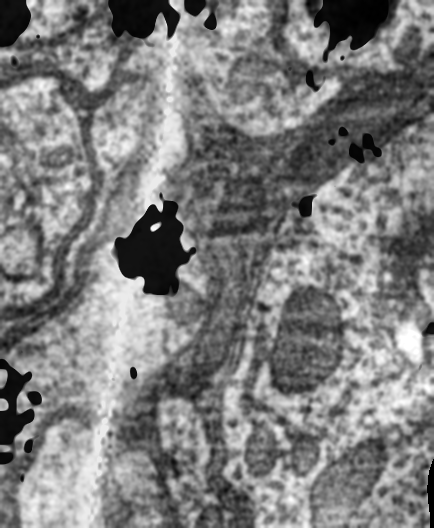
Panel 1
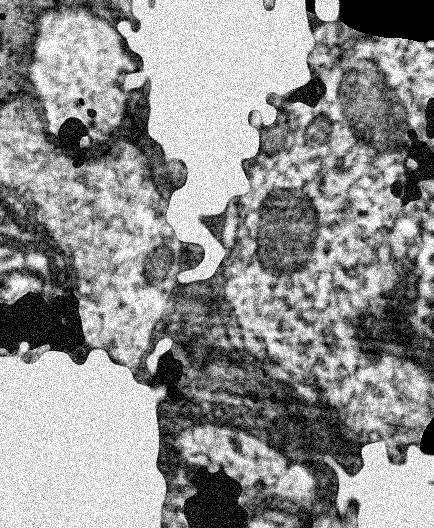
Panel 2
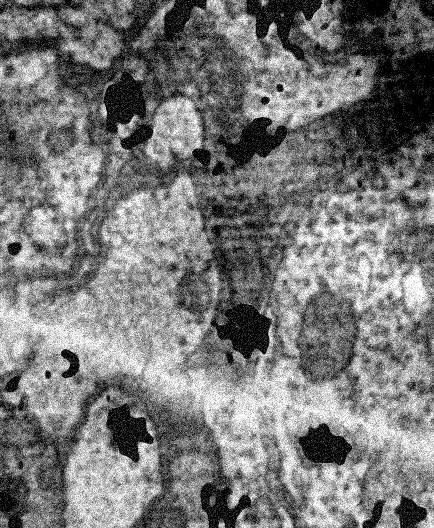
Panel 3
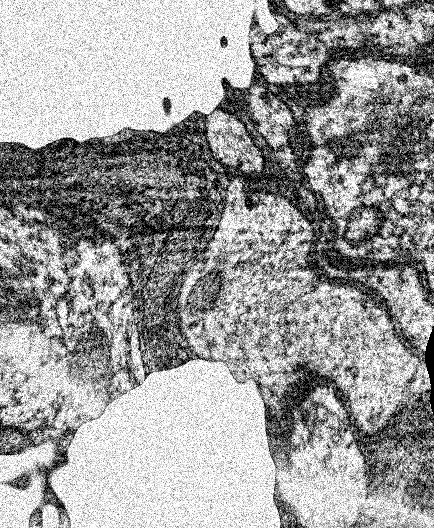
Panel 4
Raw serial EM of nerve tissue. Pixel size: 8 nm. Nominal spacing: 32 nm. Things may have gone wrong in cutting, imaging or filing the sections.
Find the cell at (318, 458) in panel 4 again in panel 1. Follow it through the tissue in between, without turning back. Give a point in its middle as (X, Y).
(63, 503)

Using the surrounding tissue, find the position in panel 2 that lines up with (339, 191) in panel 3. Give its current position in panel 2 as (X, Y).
(291, 375)

